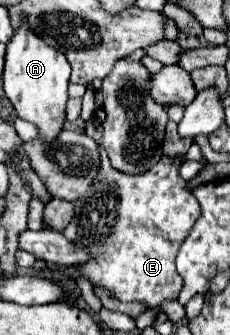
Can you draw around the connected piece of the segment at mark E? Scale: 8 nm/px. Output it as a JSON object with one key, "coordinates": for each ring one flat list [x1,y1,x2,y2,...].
{"coordinates":[[100,147,100,171,96,173,96,183,92,183,84,199,76,199,76,215,72,223,68,223,68,227,62,231,68,241,88,251,90,259,78,265,78,269,80,277,90,281,92,287,106,289,118,301,142,301,148,307,160,307,164,301,178,299,182,279,176,273,174,259,178,247,200,215,198,201,192,199,188,183,178,175,180,163,180,159,162,157,150,171,128,175,124,171,116,171,110,165,104,147]]}

